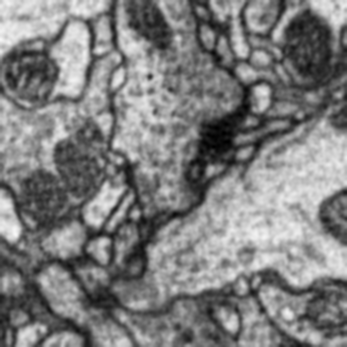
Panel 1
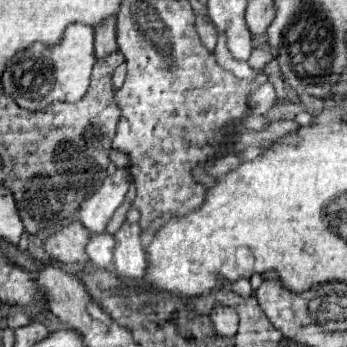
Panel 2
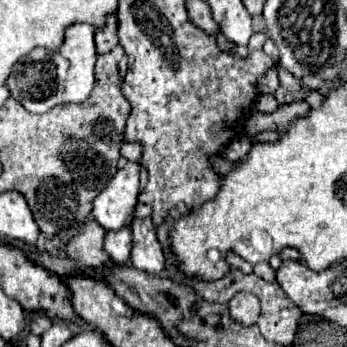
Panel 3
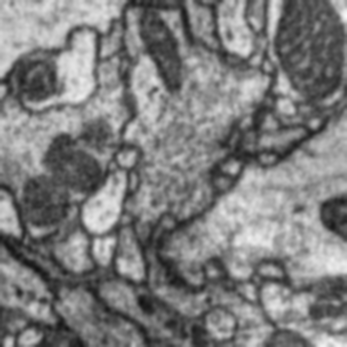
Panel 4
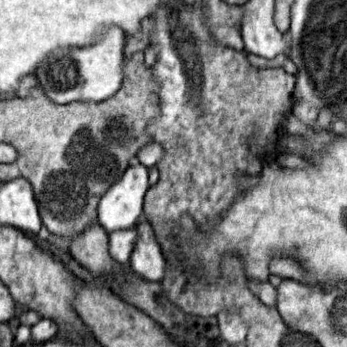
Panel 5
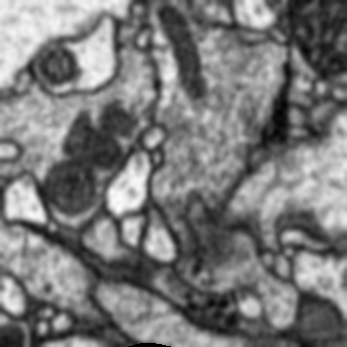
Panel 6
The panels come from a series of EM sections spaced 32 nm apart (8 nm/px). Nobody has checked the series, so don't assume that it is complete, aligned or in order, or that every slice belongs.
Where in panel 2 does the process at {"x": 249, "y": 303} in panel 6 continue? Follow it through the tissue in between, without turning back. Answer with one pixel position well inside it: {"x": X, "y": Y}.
{"x": 226, "y": 322}

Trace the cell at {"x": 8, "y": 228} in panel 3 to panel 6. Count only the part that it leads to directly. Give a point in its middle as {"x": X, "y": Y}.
{"x": 22, "y": 201}

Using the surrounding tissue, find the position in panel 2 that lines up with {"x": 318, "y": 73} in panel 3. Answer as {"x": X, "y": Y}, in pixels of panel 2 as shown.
{"x": 315, "y": 96}

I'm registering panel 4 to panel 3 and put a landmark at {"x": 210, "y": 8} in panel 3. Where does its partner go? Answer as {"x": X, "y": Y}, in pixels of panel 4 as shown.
{"x": 213, "y": 22}

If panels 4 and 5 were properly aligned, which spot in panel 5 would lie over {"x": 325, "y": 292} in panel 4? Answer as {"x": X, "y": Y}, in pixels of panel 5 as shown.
{"x": 340, "y": 295}

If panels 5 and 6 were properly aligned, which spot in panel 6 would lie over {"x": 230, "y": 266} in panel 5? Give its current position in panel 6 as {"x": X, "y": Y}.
{"x": 241, "y": 242}

